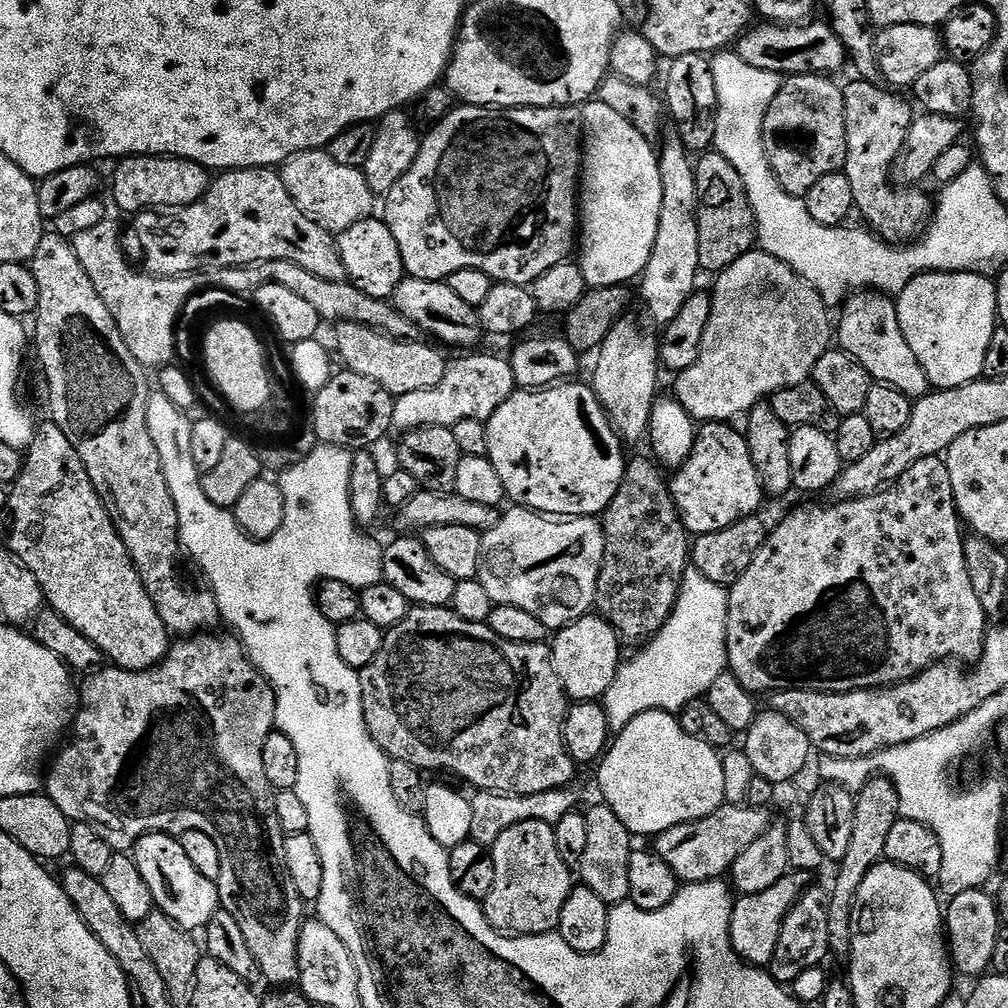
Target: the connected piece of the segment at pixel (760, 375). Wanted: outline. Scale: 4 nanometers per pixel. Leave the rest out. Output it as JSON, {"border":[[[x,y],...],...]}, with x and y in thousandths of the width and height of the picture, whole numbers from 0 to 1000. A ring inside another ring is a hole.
{"border":[[[747,248],[740,251],[736,256],[732,256],[725,264],[718,267],[709,275],[710,283],[706,286],[704,293],[704,305],[702,307],[702,322],[698,324],[696,339],[694,340],[694,353],[687,363],[680,369],[674,370],[670,374],[671,390],[669,396],[675,400],[690,419],[695,417],[726,417],[729,413],[737,414],[743,410],[750,401],[755,400],[759,395],[764,395],[772,387],[777,385],[793,385],[805,374],[808,363],[815,351],[822,348],[821,336],[826,336],[827,329],[821,326],[821,310],[816,296],[788,269],[783,262],[777,262],[772,256],[768,256],[763,250],[757,248]]]}

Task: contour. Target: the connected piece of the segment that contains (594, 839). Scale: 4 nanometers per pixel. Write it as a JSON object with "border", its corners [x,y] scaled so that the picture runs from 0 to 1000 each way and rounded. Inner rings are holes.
{"border":[[[592,796],[584,806],[579,810],[581,817],[581,839],[577,851],[573,855],[573,869],[577,872],[578,880],[589,883],[589,887],[593,887],[593,891],[597,891],[600,897],[606,899],[609,897],[618,897],[624,892],[624,863],[623,856],[629,844],[628,826],[623,824],[623,820],[613,813],[598,797]]]}

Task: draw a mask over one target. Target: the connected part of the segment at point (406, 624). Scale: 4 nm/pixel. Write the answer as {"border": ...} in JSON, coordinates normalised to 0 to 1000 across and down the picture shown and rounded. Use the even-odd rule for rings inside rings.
{"border":[[[416,601],[410,602],[404,607],[401,613],[389,623],[384,624],[381,627],[381,636],[379,641],[375,645],[375,649],[371,653],[371,657],[367,657],[357,667],[357,684],[359,685],[359,692],[361,693],[361,715],[365,721],[365,726],[371,732],[371,736],[380,745],[381,749],[388,752],[389,754],[398,754],[404,758],[410,758],[415,764],[422,764],[421,762],[430,762],[433,766],[449,766],[456,774],[461,774],[464,778],[469,778],[469,783],[478,786],[494,786],[497,790],[529,790],[530,788],[538,788],[539,786],[550,786],[553,784],[560,784],[564,781],[563,778],[571,770],[573,765],[573,759],[571,755],[566,754],[563,751],[563,745],[560,739],[560,710],[563,706],[565,701],[565,695],[563,689],[560,687],[558,677],[554,673],[554,669],[550,665],[548,660],[548,644],[543,638],[539,639],[511,639],[510,637],[502,637],[498,633],[494,633],[490,629],[490,625],[486,625],[483,618],[471,619],[465,615],[459,615],[456,610],[448,606],[447,602],[442,603],[419,603]]]}

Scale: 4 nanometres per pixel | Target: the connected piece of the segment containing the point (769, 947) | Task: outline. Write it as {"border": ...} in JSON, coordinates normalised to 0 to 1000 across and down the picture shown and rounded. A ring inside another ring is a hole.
{"border":[[[794,867],[777,869],[768,879],[756,883],[752,887],[743,889],[735,888],[726,898],[726,914],[724,915],[724,927],[726,940],[740,956],[747,958],[765,957],[768,950],[768,942],[772,938],[772,927],[776,923],[776,915],[780,907],[794,888],[800,883],[799,870]]]}

